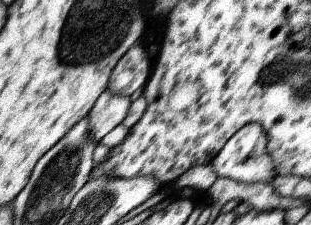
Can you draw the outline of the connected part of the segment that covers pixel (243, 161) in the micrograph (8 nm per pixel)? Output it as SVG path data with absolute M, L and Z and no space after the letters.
M249 123L241 127L211 161L212 169L220 177L230 177L239 181L246 189L254 182L266 183L276 175L273 159L268 155L267 137L259 123Z

